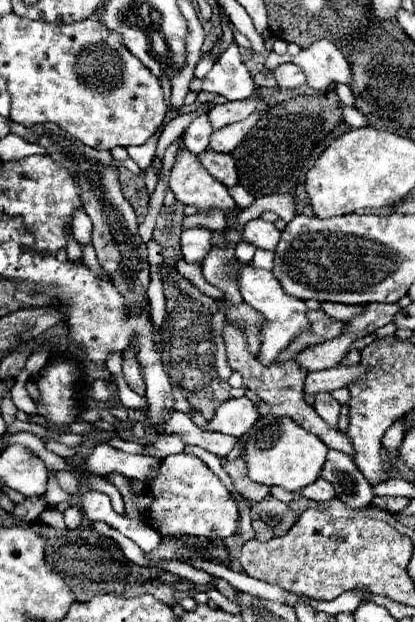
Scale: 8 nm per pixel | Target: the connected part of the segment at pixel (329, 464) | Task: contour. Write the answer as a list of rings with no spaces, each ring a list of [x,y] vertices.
[[[328,450],[324,468],[320,476],[330,482],[336,490],[336,496],[350,508],[366,508],[372,504],[372,486],[350,460],[350,456]]]

